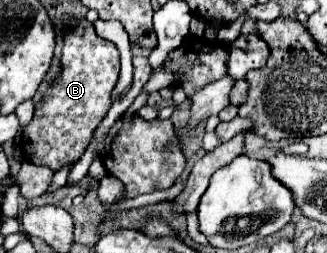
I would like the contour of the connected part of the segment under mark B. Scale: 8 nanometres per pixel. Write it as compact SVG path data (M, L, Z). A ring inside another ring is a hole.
M70 16L64 20L64 48L60 54L60 68L48 92L36 106L34 118L22 128L20 148L24 158L36 166L48 166L52 172L76 164L92 142L94 130L112 106L112 90L118 82L118 74L118 48L112 42L100 38L94 26L84 18Z

